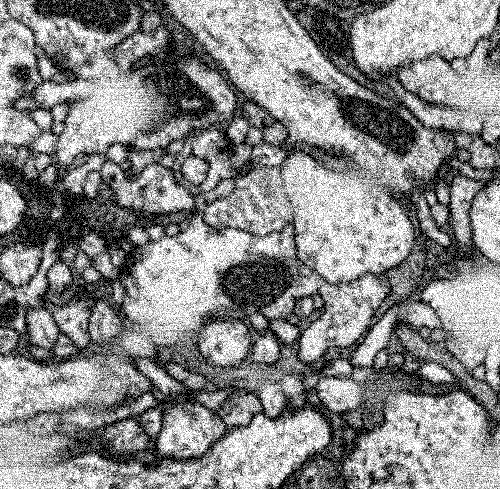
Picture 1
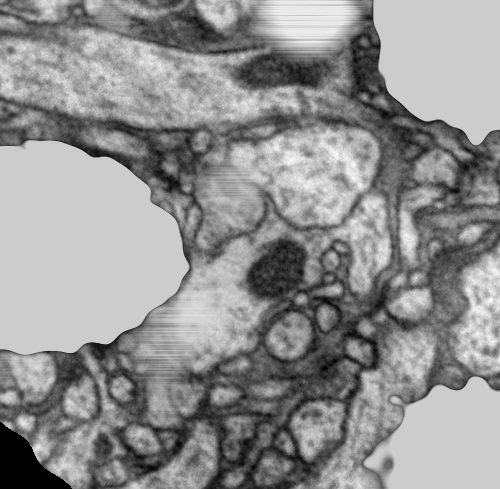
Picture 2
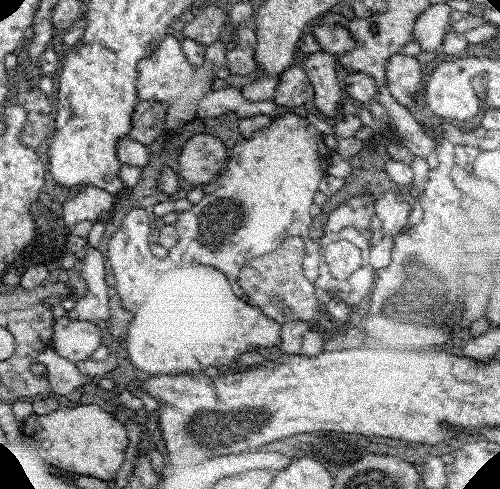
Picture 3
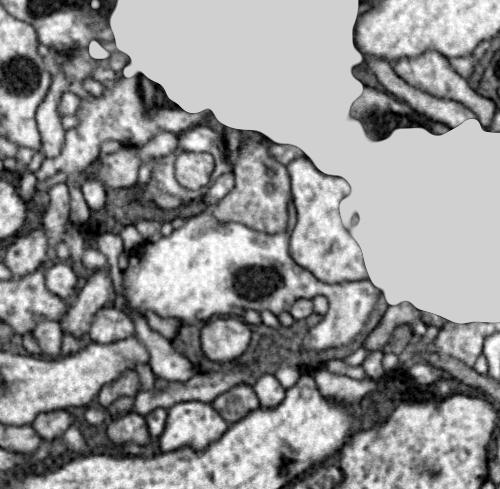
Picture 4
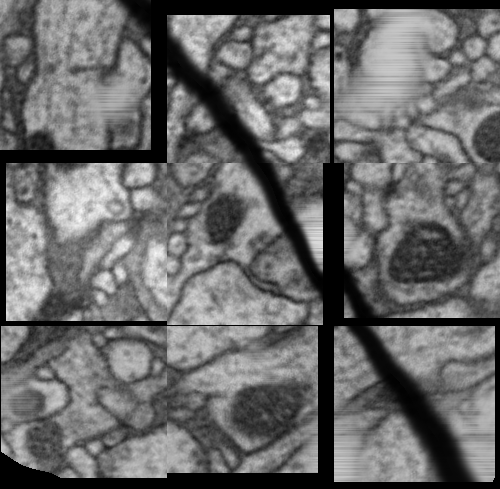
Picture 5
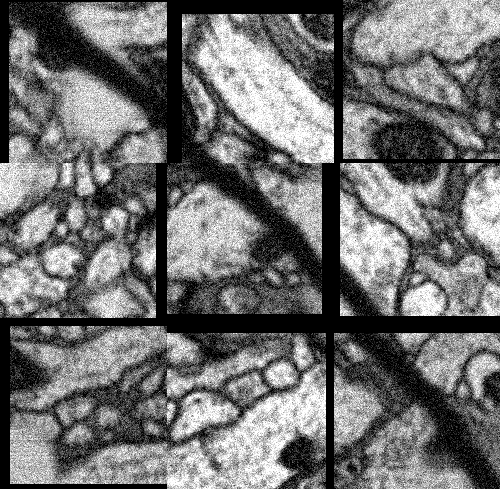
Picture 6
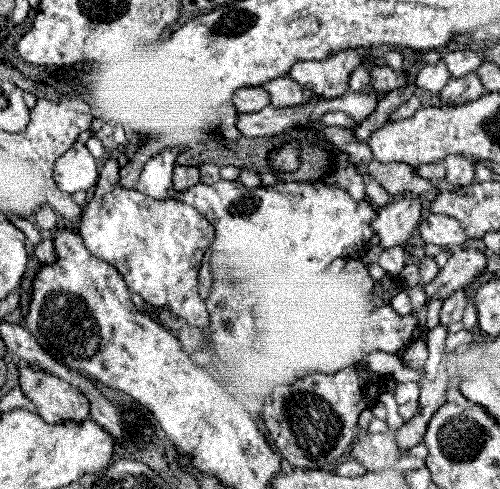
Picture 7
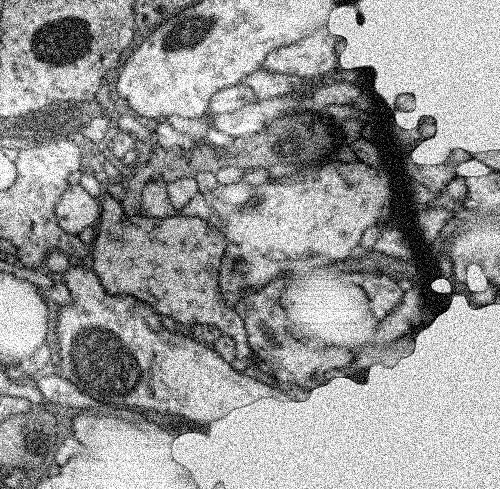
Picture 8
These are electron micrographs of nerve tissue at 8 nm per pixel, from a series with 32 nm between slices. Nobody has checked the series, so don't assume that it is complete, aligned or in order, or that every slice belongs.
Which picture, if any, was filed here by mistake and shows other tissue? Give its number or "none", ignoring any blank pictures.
none

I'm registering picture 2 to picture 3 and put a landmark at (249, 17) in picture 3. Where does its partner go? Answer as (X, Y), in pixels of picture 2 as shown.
(226, 471)

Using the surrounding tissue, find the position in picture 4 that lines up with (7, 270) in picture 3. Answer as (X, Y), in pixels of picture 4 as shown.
(441, 397)

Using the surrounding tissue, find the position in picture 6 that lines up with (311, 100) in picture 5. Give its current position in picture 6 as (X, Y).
(61, 230)

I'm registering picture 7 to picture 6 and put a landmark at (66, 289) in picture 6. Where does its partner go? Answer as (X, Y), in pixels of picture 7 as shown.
(440, 201)

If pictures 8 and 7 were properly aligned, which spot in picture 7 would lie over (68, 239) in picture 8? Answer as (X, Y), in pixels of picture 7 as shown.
(61, 196)

